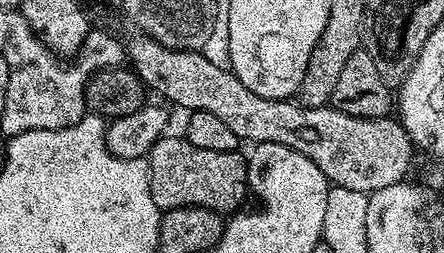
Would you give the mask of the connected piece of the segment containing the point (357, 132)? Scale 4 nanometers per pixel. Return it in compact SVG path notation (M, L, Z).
M143 36L139 40L127 40L125 56L136 76L139 77L144 89L156 92L168 105L176 104L179 108L187 108L191 112L208 112L221 118L233 134L241 142L251 140L252 145L261 142L278 142L281 146L289 146L289 150L297 150L297 154L305 154L321 174L334 186L345 186L345 190L361 190L372 193L387 186L404 183L408 179L407 171L417 157L415 143L403 129L403 125L395 118L382 120L366 120L345 114L341 110L330 106L322 108L307 108L294 99L270 100L261 98L261 94L253 94L231 71L230 67L213 66L209 58L205 58L202 51L187 51L185 49L166 48L153 37Z

